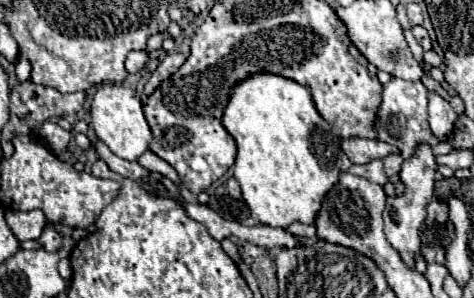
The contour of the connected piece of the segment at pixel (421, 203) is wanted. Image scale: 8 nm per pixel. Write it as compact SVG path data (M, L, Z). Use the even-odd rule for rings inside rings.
M420 144L410 160L402 164L400 180L406 186L406 192L394 200L386 202L384 208L384 234L394 250L402 256L402 262L408 268L414 268L414 258L420 256L420 224L426 218L426 206L434 196L434 174L436 174L436 160L432 148L428 144Z

